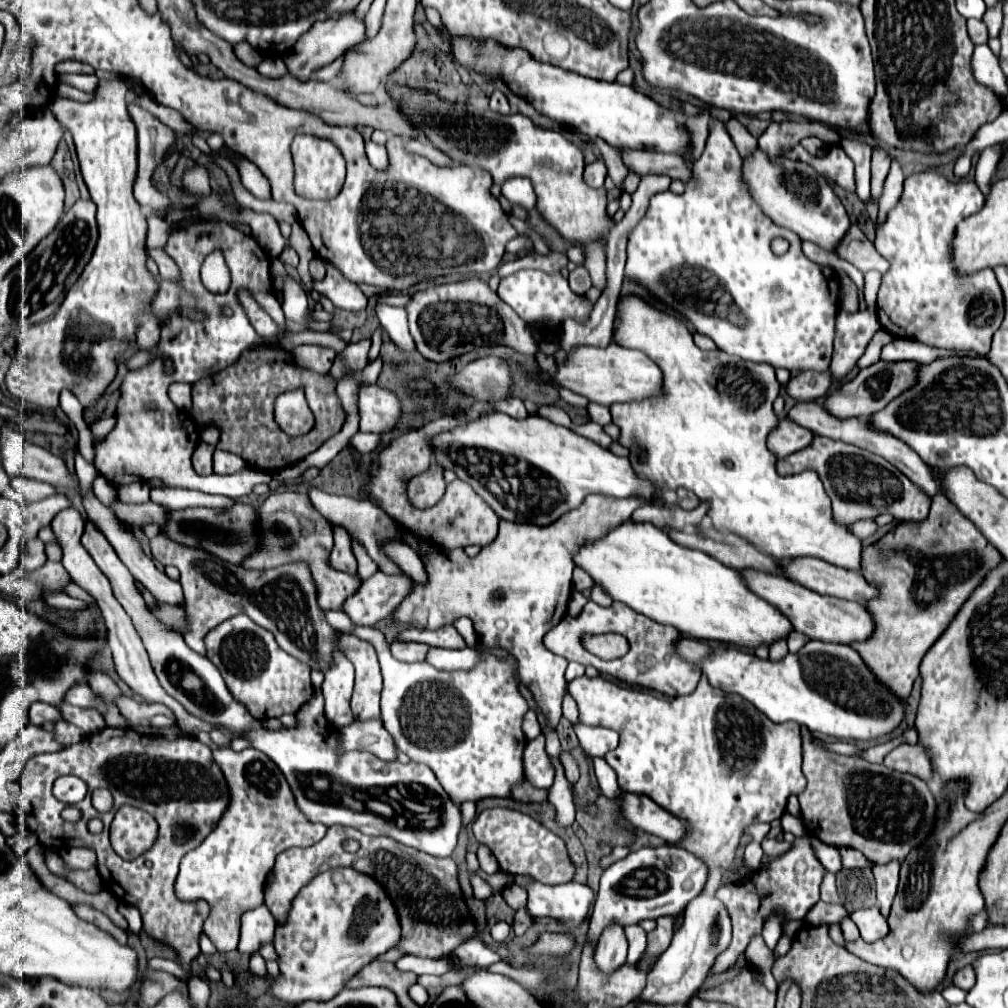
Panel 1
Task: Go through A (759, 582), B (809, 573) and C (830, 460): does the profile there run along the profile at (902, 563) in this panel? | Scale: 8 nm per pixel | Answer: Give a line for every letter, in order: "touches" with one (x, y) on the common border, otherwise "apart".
A: touches (871, 632)
B: touches (871, 585)
C: touches (915, 520)

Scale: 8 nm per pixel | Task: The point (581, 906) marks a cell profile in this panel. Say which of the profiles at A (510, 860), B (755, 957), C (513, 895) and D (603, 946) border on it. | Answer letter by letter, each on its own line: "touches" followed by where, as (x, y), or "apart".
A: touches (553, 884)
B: apart
C: touches (527, 897)
D: apart

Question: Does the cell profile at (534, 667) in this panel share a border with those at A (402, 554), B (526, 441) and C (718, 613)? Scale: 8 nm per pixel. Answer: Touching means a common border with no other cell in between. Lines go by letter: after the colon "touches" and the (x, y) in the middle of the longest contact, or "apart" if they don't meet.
A: touches (424, 570)
B: touches (575, 508)
C: touches (595, 538)

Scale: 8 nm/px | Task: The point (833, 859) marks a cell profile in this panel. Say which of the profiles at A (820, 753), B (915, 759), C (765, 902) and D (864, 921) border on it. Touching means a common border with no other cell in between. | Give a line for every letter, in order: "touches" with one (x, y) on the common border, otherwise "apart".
A: touches (823, 841)
B: apart
C: touches (816, 855)
D: apart

